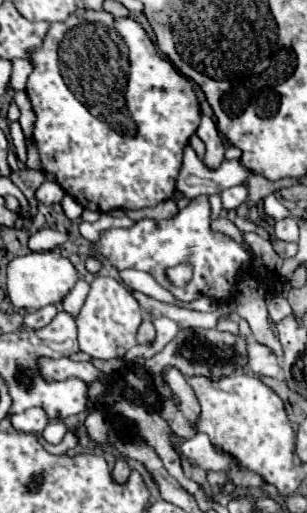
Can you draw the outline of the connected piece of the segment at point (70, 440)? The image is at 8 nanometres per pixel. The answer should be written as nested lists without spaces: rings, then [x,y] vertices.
[[[68,432],[66,436],[64,436],[64,440],[58,444],[58,446],[52,446],[52,444],[48,444],[48,442],[44,442],[44,448],[50,452],[50,454],[66,454],[70,448],[74,448],[78,444],[78,436],[76,436],[76,432]]]

